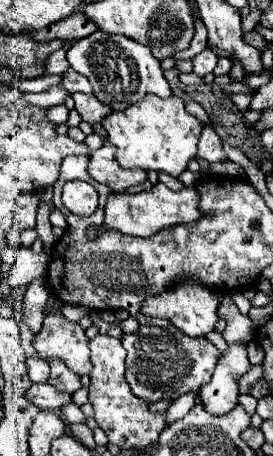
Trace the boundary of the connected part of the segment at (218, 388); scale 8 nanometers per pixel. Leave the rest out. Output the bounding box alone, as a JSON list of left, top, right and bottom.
[200,342,250,416]

